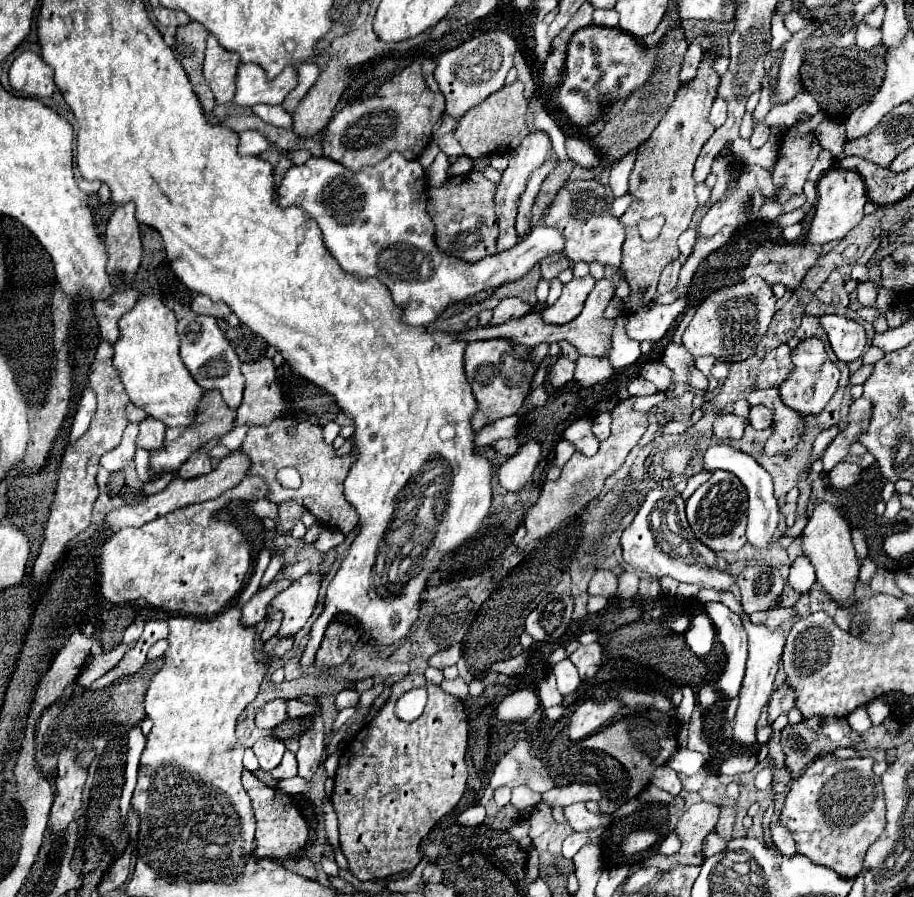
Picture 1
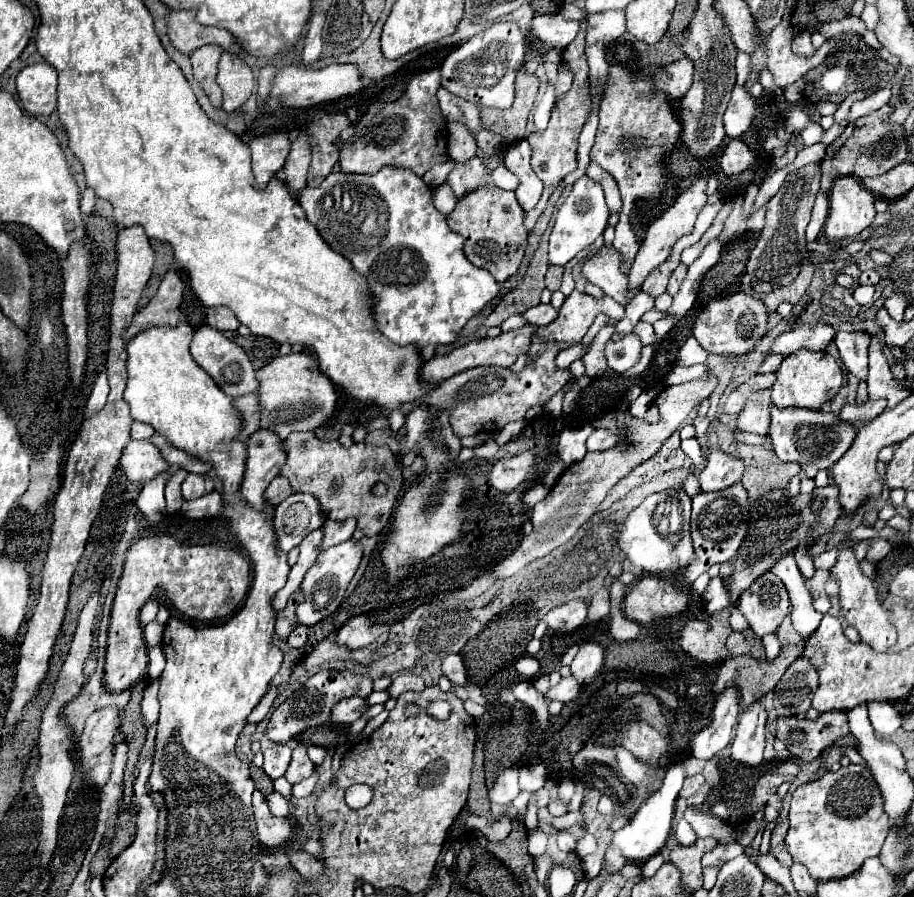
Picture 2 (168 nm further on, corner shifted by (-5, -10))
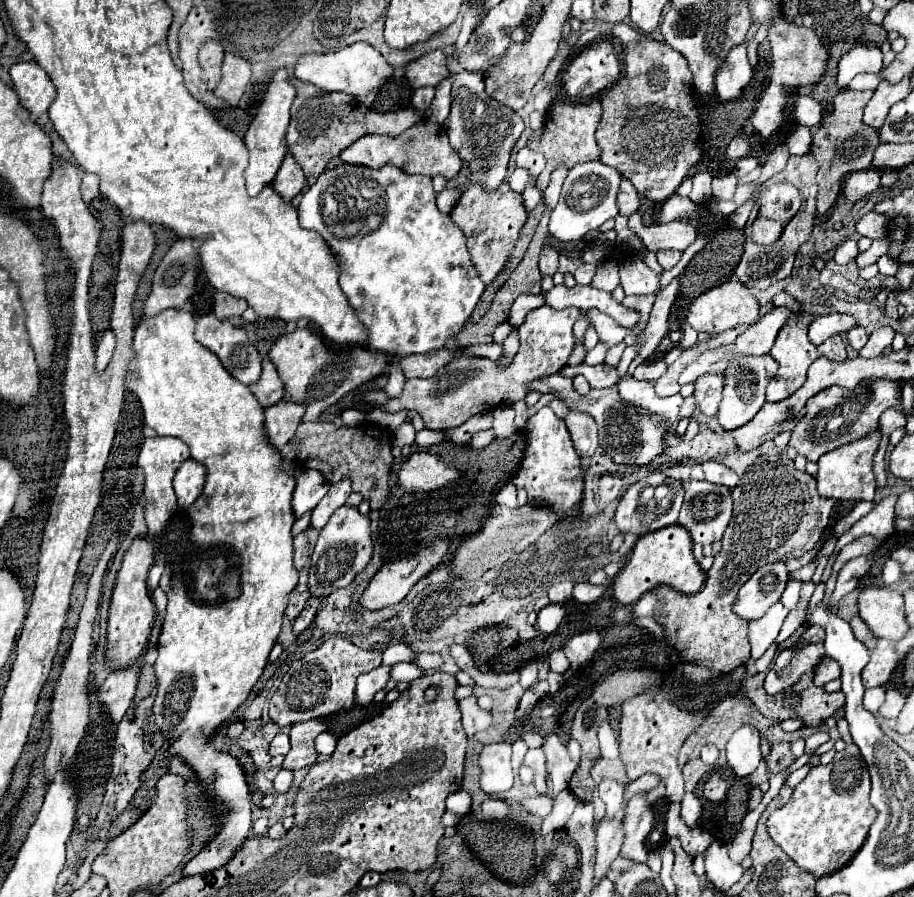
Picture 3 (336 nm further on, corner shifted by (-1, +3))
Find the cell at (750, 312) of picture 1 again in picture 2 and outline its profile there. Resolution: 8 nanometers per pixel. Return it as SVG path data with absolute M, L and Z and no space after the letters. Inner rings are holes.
M734 293L724 299L714 299L708 307L698 315L692 335L708 353L722 355L742 355L754 349L754 345L766 335L768 327L768 311L760 299L754 299L744 293Z

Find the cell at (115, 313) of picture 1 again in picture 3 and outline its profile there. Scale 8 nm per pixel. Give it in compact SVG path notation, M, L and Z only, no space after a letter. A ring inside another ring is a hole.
M178 240L168 252L166 256L162 258L160 266L156 268L154 272L154 278L152 278L152 290L146 298L146 304L144 304L144 316L154 316L154 314L160 314L162 310L166 308L180 308L188 298L190 294L194 292L194 284L196 284L196 274L198 274L198 262L196 262L196 252L198 252L198 242L200 240Z

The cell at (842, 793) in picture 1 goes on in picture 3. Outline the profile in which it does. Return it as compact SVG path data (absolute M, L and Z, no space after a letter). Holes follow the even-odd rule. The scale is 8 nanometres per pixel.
M850 744L842 752L836 752L830 764L810 768L808 776L794 788L790 802L768 818L768 834L802 870L814 874L816 878L826 876L850 862L878 818L868 794L868 766L858 746Z

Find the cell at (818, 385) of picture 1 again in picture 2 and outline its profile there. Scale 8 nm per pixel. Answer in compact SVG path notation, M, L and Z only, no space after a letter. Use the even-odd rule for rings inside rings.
M800 349L784 357L784 361L780 363L776 371L776 383L772 387L772 405L776 405L778 409L788 409L788 407L820 409L822 403L832 399L842 385L844 385L844 375L836 357L828 355L826 351Z

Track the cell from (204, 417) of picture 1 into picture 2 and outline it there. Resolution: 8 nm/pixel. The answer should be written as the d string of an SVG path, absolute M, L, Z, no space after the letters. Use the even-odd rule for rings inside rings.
M258 391L250 395L242 395L236 399L236 407L242 413L244 419L244 431L240 435L242 441L246 441L254 431L260 429L260 403L258 403Z

